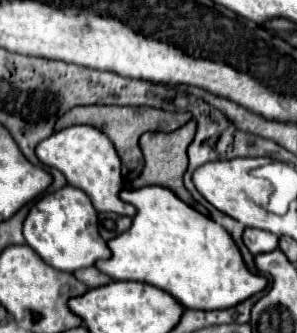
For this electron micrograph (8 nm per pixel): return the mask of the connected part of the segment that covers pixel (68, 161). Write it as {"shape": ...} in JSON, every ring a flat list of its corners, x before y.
{"shape":[[70,126,66,130,54,132,50,138,42,140,36,146,36,156,42,164,58,168,70,186,76,186,84,190,96,212,114,212,120,216,134,216,134,206,122,202,118,198,120,192,125,186,125,181,121,174,121,161,106,134,100,130,94,130,94,126]]}

